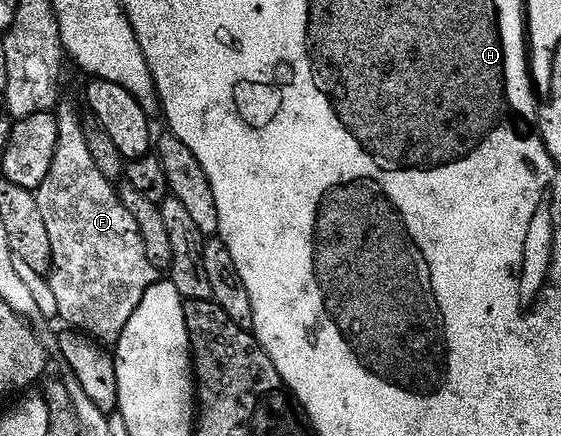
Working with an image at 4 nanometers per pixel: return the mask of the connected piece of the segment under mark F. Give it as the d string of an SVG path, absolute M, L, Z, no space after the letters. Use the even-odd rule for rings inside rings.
M62 98L59 99L56 105L54 117L56 118L56 150L52 154L52 166L48 166L48 174L41 186L36 190L36 195L40 206L40 215L44 217L44 226L48 229L48 242L52 242L52 258L50 259L48 279L52 286L52 295L56 298L57 319L66 323L63 325L84 332L99 342L107 342L106 340L116 342L120 338L128 318L132 318L132 310L136 310L136 306L140 306L140 298L144 298L144 290L148 290L148 286L152 286L155 280L159 279L160 272L159 269L152 266L152 262L148 262L148 254L144 250L144 242L140 238L140 226L136 226L136 218L122 204L119 189L115 187L111 180L104 178L104 174L100 174L100 170L96 167L96 162L92 162L92 154L88 150L88 142L84 142L84 130L82 129L80 112L74 109L72 101Z

